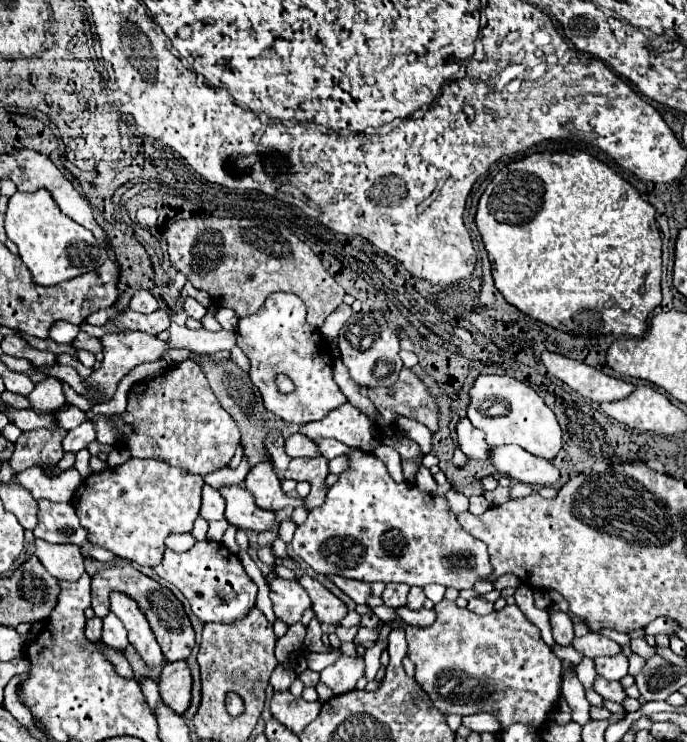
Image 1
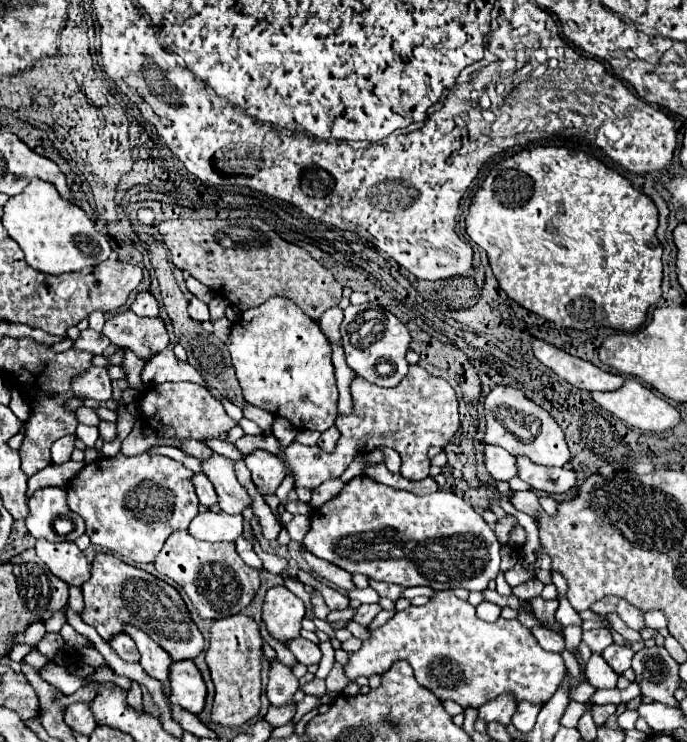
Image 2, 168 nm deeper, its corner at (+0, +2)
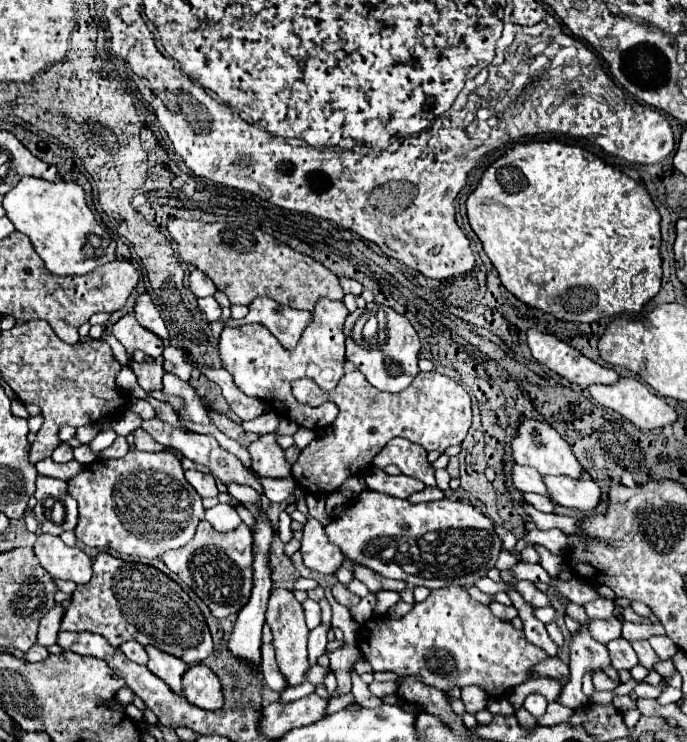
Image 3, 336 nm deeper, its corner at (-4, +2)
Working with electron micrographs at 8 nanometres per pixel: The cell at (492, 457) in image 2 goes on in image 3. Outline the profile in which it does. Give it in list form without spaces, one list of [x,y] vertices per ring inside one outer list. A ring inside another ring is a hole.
[[[519,463],[513,465],[513,469],[511,469],[511,483],[519,491],[535,491],[535,493],[547,495],[547,489],[543,487],[541,475],[535,469],[525,467],[525,465],[519,465]]]

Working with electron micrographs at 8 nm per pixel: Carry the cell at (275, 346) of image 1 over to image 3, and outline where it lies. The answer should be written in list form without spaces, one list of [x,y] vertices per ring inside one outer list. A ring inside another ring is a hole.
[[[321,299],[319,305],[313,311],[313,325],[303,331],[299,345],[295,349],[285,349],[275,335],[261,323],[241,325],[241,327],[227,327],[221,331],[219,339],[219,353],[223,367],[233,375],[235,385],[251,397],[263,399],[281,419],[295,421],[301,427],[321,431],[329,427],[337,417],[337,405],[335,403],[323,403],[319,407],[309,407],[303,403],[297,403],[297,399],[291,393],[291,383],[301,377],[313,379],[323,391],[335,389],[343,375],[343,363],[345,363],[345,335],[343,335],[343,323],[347,317],[347,309],[341,301]]]

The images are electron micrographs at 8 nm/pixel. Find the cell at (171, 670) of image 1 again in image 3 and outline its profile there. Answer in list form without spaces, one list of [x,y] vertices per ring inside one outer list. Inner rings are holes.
[[[191,665],[183,675],[183,695],[195,707],[215,711],[223,705],[221,683],[205,665]]]

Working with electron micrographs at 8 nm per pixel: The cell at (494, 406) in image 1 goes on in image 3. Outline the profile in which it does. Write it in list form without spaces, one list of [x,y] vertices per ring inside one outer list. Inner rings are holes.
[[[519,417],[519,427],[511,441],[511,457],[517,463],[523,463],[527,467],[535,467],[541,475],[567,475],[567,477],[579,477],[583,467],[579,465],[577,457],[573,455],[569,443],[545,421],[539,421],[537,417]]]

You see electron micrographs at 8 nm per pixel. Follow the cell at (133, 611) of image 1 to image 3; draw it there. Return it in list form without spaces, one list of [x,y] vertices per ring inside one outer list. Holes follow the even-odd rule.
[[[147,645],[145,649],[149,653],[149,663],[147,663],[149,671],[155,673],[159,679],[163,679],[175,693],[181,693],[181,675],[187,671],[187,665],[179,657],[167,655],[157,647]]]

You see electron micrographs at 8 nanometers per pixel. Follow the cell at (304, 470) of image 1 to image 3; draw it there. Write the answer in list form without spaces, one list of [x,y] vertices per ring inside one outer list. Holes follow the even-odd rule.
[[[353,369],[341,377],[331,393],[323,393],[311,379],[299,379],[293,383],[293,395],[298,402],[312,407],[326,401],[333,401],[339,407],[339,415],[333,423],[335,433],[331,437],[313,439],[293,463],[295,481],[303,491],[313,495],[327,495],[347,477],[363,473],[377,451],[393,437],[405,437],[427,451],[443,453],[449,445],[459,445],[471,427],[471,399],[467,391],[453,379],[435,371],[421,371],[401,393],[375,391],[375,387]]]

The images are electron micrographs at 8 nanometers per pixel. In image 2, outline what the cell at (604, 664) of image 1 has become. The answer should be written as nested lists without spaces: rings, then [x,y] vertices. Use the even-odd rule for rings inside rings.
[[[611,643],[601,655],[603,655],[603,659],[609,663],[609,667],[621,675],[623,671],[627,671],[627,669],[631,667],[631,657],[633,657],[633,653],[635,653],[635,651],[631,649],[631,645]]]

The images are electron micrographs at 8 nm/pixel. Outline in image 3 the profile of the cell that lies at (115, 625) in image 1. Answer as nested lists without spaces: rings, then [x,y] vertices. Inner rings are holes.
[[[127,641],[119,647],[127,659],[139,663],[139,665],[147,665],[147,653],[145,653],[145,647],[141,643],[135,643],[135,641]]]

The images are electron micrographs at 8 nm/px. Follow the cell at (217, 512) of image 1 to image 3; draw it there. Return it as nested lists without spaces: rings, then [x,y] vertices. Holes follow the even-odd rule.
[[[185,471],[185,477],[187,481],[193,485],[193,489],[205,499],[205,497],[217,497],[219,491],[217,491],[217,485],[215,485],[215,479],[211,479],[211,475],[207,473],[201,473],[201,471]]]

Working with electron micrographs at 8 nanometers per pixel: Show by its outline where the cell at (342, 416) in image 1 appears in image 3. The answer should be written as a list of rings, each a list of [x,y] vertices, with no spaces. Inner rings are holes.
[[[259,297],[249,305],[249,313],[243,323],[261,323],[265,325],[283,347],[291,349],[299,343],[301,333],[309,327],[313,315],[309,311],[297,311],[283,305],[277,305],[273,299]]]

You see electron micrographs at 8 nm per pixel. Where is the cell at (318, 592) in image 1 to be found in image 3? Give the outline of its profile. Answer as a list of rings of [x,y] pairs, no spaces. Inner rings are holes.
[[[337,583],[337,585],[331,589],[331,593],[333,593],[335,601],[341,603],[341,605],[345,605],[345,607],[353,607],[353,605],[357,605],[357,603],[361,601],[357,595],[353,595],[353,593],[351,593],[345,585],[341,585],[341,583]]]

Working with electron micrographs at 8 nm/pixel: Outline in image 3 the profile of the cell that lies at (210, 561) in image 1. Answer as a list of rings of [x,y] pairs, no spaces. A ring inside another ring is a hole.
[[[207,521],[197,525],[193,539],[175,549],[163,553],[163,563],[187,583],[191,591],[209,607],[213,617],[229,617],[239,613],[251,597],[253,589],[253,539],[245,525],[239,525],[235,531],[219,535],[209,527]]]

